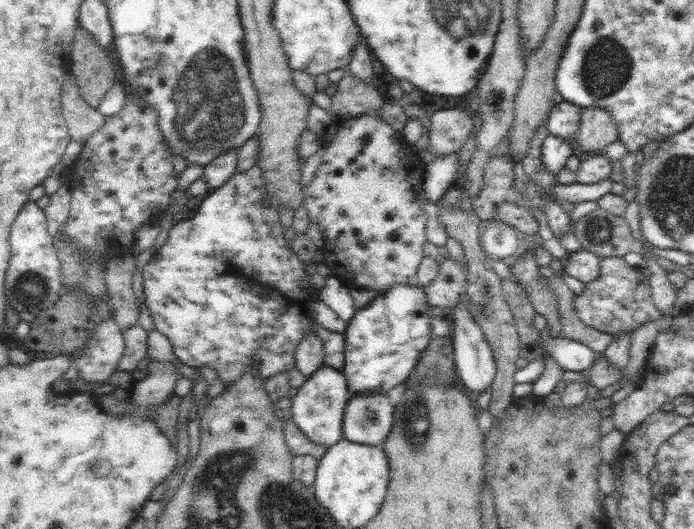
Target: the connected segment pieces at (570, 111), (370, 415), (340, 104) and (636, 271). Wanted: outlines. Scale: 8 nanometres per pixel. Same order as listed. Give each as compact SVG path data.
M566 100L560 104L555 104L547 120L548 132L576 147L575 142L579 131L581 112L580 107L572 105Z
M387 394L372 396L352 395L347 402L343 418L343 436L350 442L369 444L383 447L393 425L396 406L393 406Z
M344 68L344 76L336 84L338 89L332 96L330 109L333 120L348 120L371 113L383 115L384 100L370 82L354 77Z
M603 256L599 277L594 282L585 283L582 294L575 295L573 306L580 320L596 331L618 335L630 333L646 322L661 323L660 310L654 305L649 285L649 277L641 269L626 263L624 257Z

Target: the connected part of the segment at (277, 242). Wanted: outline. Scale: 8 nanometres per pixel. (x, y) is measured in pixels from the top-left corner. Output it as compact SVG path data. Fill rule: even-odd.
M255 165L246 172L236 172L230 178L226 179L223 185L220 185L212 194L209 194L201 203L198 212L194 217L182 220L176 225L172 225L168 236L160 249L157 250L155 256L146 265L143 270L143 287L146 298L146 304L152 315L155 329L168 337L173 346L174 354L177 359L193 367L209 366L213 368L220 378L221 382L232 384L236 382L244 371L246 365L253 360L259 360L259 376L261 378L270 378L275 374L292 370L295 367L295 352L302 338L315 332L313 327L313 303L319 298L319 295L312 292L309 284L312 284L311 273L314 264L308 264L303 261L292 248L289 247L287 238L285 237L285 228L282 226L280 218L280 210L276 205L267 203L264 200L265 178L262 174L262 168ZM248 278L254 278L256 282L252 284L252 290L248 292Z

